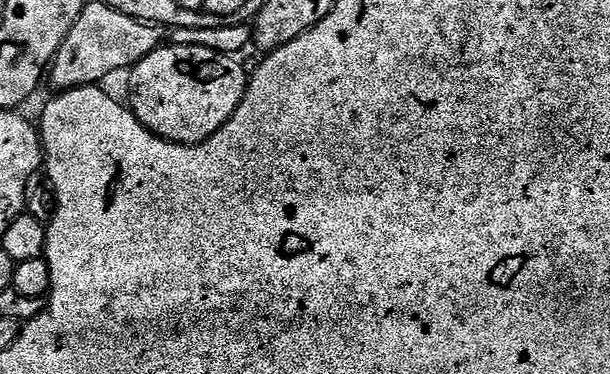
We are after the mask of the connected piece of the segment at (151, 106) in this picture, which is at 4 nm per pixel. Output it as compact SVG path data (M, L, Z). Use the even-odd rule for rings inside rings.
M161 45L131 68L127 106L138 117L142 126L158 137L169 139L172 143L201 143L214 137L214 133L218 133L218 129L222 129L222 125L230 121L234 109L238 109L246 93L250 75L247 70L244 72L240 61L235 55L223 55L221 51L205 47Z

